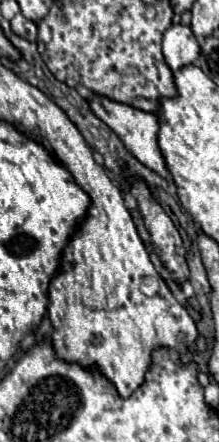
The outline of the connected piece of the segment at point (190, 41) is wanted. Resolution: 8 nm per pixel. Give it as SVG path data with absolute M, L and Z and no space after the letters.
M173 24L163 34L163 54L169 68L175 72L181 66L193 64L199 56L199 42L189 26Z

